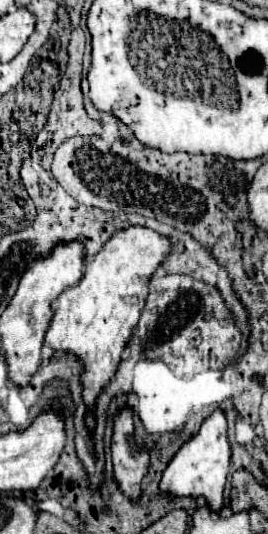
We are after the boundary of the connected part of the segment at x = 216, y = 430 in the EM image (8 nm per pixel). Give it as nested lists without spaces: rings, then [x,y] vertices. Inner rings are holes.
[[[214,411],[200,427],[200,431],[180,447],[180,451],[174,455],[174,459],[168,463],[162,479],[160,479],[160,493],[170,497],[170,499],[180,499],[180,497],[202,497],[212,513],[220,513],[224,501],[224,485],[226,485],[226,475],[230,467],[230,443],[228,443],[228,427],[226,427],[226,417],[224,411]]]

